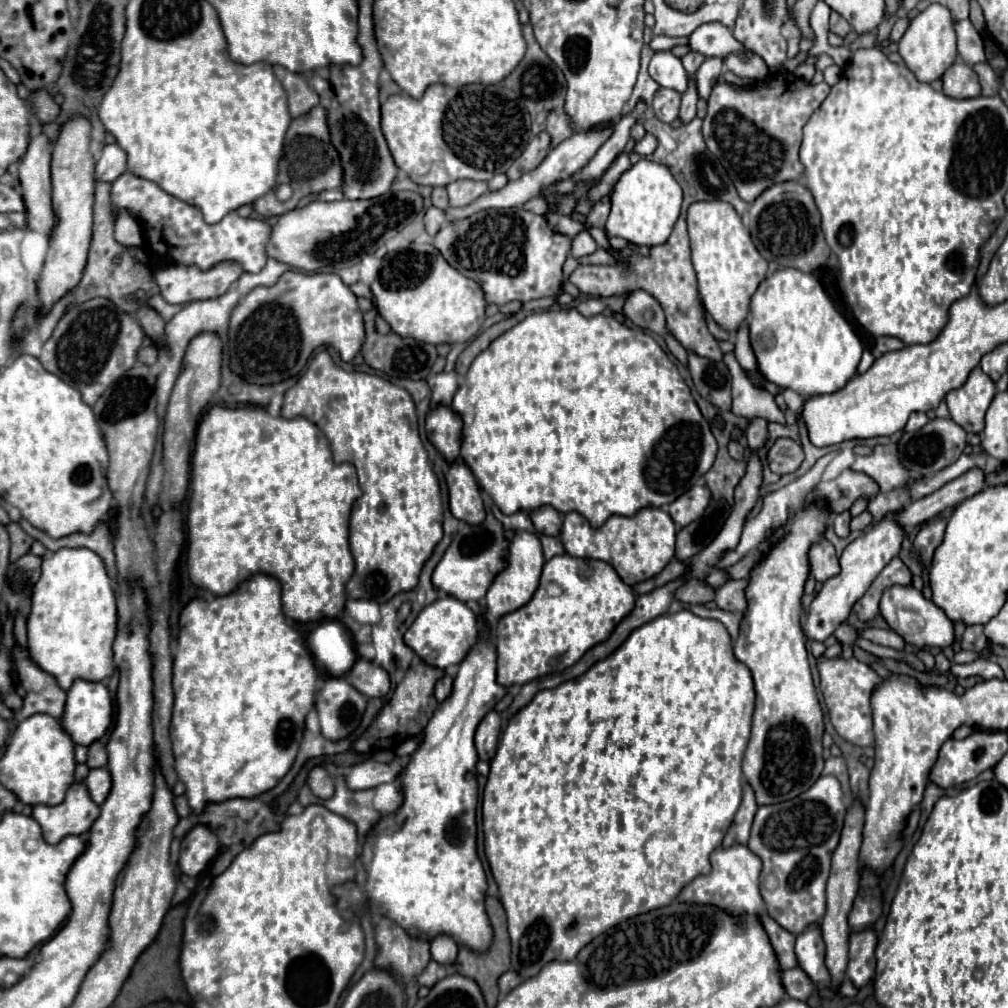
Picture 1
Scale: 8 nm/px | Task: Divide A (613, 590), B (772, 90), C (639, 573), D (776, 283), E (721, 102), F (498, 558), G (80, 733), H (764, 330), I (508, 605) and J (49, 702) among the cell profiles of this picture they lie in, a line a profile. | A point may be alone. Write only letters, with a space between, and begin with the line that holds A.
A
B E
C
D H
F
G
I
J

